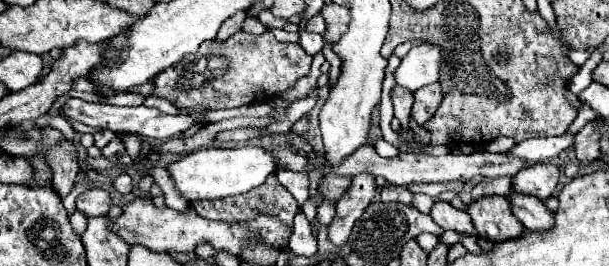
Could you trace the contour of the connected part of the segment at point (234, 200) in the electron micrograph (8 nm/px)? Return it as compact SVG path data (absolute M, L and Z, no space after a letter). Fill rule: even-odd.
M275 175L267 177L267 181L263 185L259 185L259 189L251 189L249 193L225 197L225 199L217 199L217 201L195 201L193 207L201 217L221 219L221 221L245 221L247 217L255 217L255 213L271 213L289 227L293 225L293 217L297 213L297 203L295 203L293 195L277 181Z

